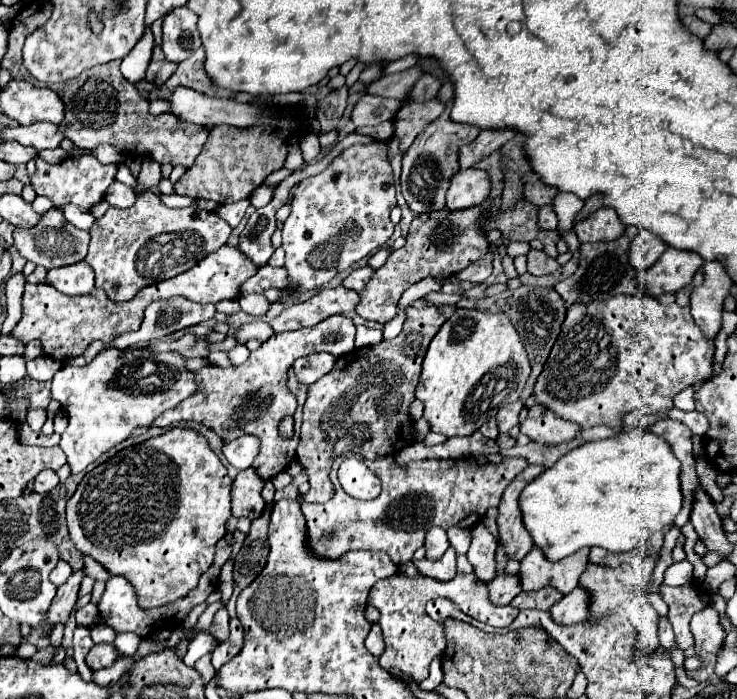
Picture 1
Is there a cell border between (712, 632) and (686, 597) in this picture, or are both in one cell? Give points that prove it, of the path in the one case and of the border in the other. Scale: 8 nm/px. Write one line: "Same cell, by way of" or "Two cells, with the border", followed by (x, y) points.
Two cells, with the border (693, 646), (694, 640), (692, 632), (690, 631), (690, 621), (697, 612), (700, 612), (702, 609), (705, 609), (706, 605)

